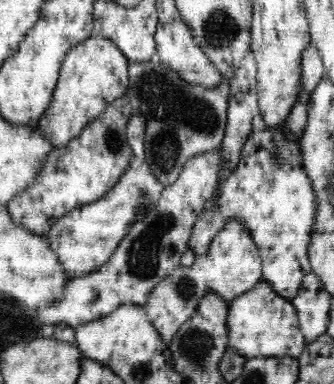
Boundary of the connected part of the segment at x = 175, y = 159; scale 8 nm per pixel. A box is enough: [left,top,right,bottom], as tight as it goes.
[125,59,229,186]

